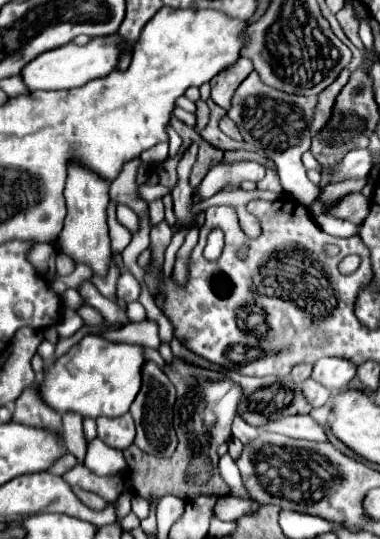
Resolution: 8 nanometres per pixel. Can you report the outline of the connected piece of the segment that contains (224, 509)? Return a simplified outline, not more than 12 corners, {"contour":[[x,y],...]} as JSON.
{"contour":[[232,495],[218,497],[212,511],[220,521],[254,513],[258,503]]}

